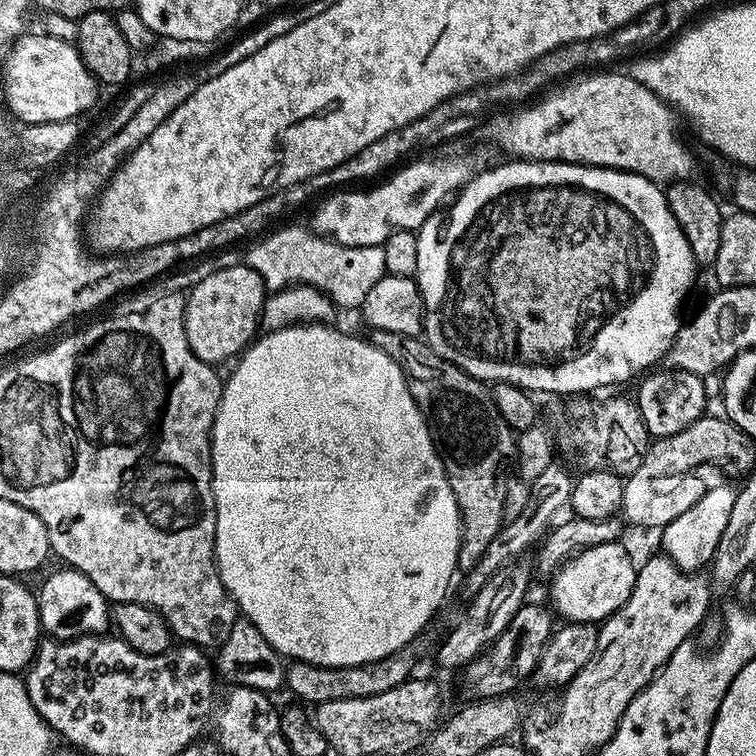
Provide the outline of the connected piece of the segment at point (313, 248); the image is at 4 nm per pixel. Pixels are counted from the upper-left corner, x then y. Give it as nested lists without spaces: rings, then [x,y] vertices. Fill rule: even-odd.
[[[306,226],[304,228],[280,228],[277,232],[271,232],[261,235],[255,241],[257,244],[248,253],[245,251],[242,256],[243,263],[259,274],[269,293],[291,288],[293,284],[305,284],[327,295],[339,309],[359,309],[364,303],[366,294],[374,290],[374,282],[378,282],[386,274],[386,254],[381,246],[342,246],[332,240],[327,240]]]

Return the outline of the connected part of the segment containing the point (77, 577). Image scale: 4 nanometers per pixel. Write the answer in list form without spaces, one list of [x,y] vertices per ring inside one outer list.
[[[60,566],[57,572],[52,572],[44,581],[41,582],[40,588],[36,592],[36,605],[38,606],[38,618],[40,627],[51,639],[54,640],[73,640],[79,636],[99,636],[107,633],[110,628],[110,601],[82,574],[77,568]]]

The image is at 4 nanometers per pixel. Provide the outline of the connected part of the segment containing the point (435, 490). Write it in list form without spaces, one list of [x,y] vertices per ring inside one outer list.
[[[305,322],[291,324],[289,328],[283,328],[277,332],[264,332],[259,338],[244,349],[242,355],[235,361],[236,369],[229,374],[228,380],[223,381],[220,389],[220,405],[214,418],[212,427],[212,493],[216,503],[216,568],[220,571],[220,580],[224,583],[224,591],[235,602],[239,615],[249,620],[258,628],[266,642],[281,657],[289,661],[301,660],[307,664],[317,664],[327,668],[341,668],[342,666],[362,666],[374,662],[378,658],[386,658],[386,654],[394,654],[402,650],[420,632],[425,631],[432,620],[432,615],[444,604],[448,596],[448,587],[452,584],[452,575],[457,575],[458,550],[460,549],[460,511],[458,502],[454,498],[454,490],[450,490],[450,482],[444,473],[444,467],[436,447],[432,441],[432,435],[428,433],[428,424],[424,421],[424,415],[420,413],[416,399],[410,394],[408,381],[404,371],[378,346],[372,344],[371,339],[359,340],[348,332],[339,332],[324,322]]]

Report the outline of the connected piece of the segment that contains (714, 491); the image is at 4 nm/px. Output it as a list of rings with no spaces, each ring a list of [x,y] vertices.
[[[716,484],[709,492],[697,495],[690,510],[686,510],[686,514],[678,514],[678,518],[674,518],[674,522],[667,524],[659,533],[660,540],[664,543],[663,555],[669,556],[683,572],[696,574],[707,569],[715,558],[736,493],[737,489],[733,486],[731,488],[728,484]]]

